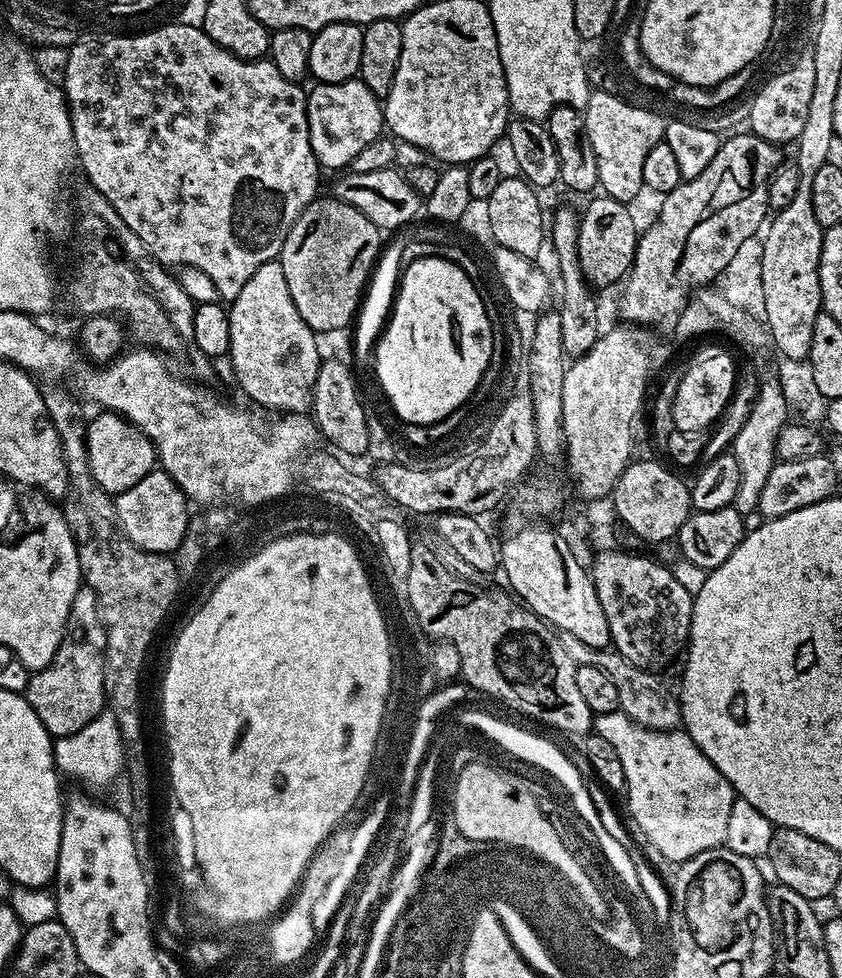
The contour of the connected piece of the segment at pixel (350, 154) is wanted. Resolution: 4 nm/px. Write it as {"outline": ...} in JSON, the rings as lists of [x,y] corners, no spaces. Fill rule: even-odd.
{"outline":[[[360,78],[337,84],[317,83],[315,87],[308,92],[308,129],[316,160],[325,169],[351,165],[352,159],[381,135],[382,108],[378,96]]]}

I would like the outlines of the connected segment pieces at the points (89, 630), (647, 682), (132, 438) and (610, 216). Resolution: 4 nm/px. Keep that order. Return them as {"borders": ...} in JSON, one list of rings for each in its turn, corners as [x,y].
{"borders":[[[[81,586],[68,615],[64,641],[45,668],[31,673],[26,689],[28,704],[53,738],[69,736],[82,726],[94,722],[105,711],[104,680],[106,684],[106,638],[96,609],[94,590]]],[[[565,635],[562,643],[576,665],[593,664],[598,666],[598,670],[606,670],[606,674],[614,678],[614,686],[618,686],[620,711],[624,712],[633,723],[664,732],[671,732],[681,727],[679,699],[675,695],[668,696],[667,690],[656,681],[657,677],[653,673],[647,672],[645,668],[634,666],[621,652],[611,647],[594,649],[578,642],[578,638],[570,635]]],[[[101,411],[86,428],[88,442],[88,460],[92,466],[92,476],[100,488],[105,488],[109,494],[119,494],[130,490],[146,474],[154,471],[158,464],[156,448],[152,440],[137,424],[132,424],[116,412]]],[[[607,194],[599,195],[593,195],[593,200],[582,208],[578,230],[580,270],[585,280],[596,290],[614,283],[615,280],[623,281],[627,277],[632,270],[638,239],[638,229],[630,218],[625,201],[615,200]]]]}

